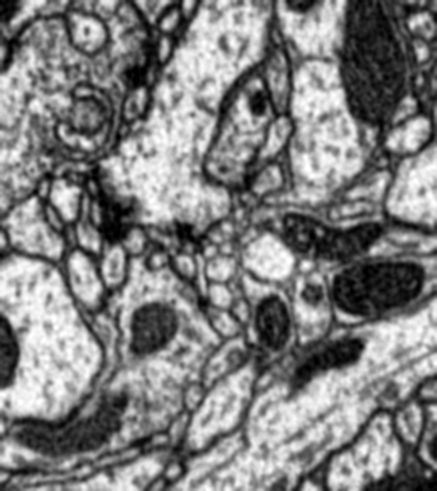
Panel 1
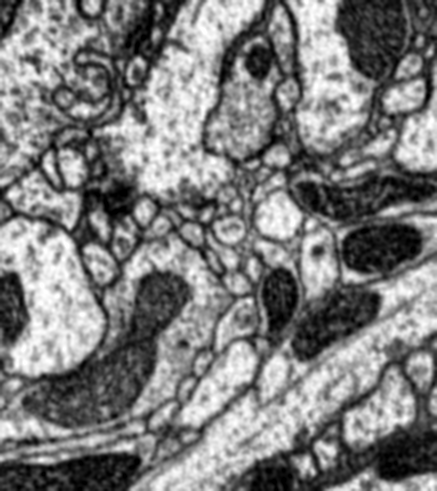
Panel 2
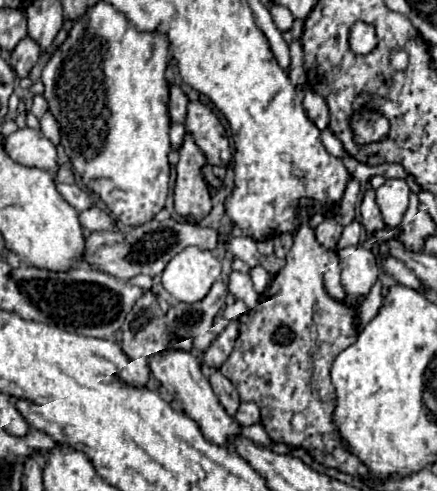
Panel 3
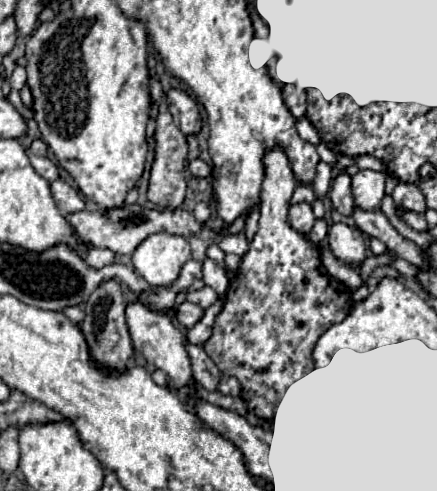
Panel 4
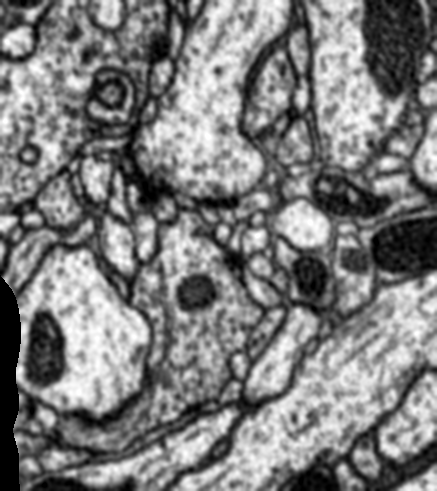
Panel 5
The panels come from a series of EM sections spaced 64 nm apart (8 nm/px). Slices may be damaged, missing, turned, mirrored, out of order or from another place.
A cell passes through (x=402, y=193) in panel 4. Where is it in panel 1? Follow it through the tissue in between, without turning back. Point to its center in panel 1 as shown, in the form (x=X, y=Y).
(x=28, y=230)

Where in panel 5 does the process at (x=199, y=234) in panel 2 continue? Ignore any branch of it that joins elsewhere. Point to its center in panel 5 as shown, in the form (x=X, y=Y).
(x=223, y=232)

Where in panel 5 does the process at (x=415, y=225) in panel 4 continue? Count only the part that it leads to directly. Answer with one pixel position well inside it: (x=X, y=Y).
(x=33, y=220)

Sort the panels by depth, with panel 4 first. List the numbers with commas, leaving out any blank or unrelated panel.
4, 3, 5, 1, 2

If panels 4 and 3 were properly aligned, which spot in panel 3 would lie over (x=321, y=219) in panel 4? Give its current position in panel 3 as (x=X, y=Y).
(x=351, y=228)

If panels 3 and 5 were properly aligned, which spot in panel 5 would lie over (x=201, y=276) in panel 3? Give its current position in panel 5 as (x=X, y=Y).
(x=291, y=229)

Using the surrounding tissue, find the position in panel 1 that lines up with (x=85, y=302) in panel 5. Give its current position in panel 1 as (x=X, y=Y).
(x=43, y=321)

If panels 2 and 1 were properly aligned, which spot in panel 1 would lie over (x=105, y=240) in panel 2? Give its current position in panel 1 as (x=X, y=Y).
(x=99, y=274)

